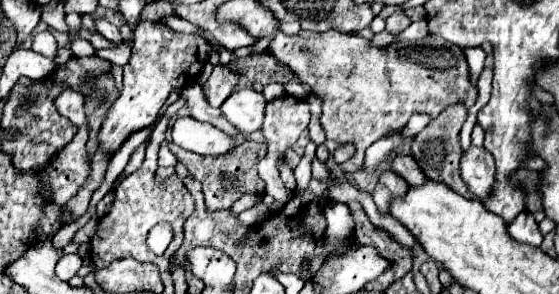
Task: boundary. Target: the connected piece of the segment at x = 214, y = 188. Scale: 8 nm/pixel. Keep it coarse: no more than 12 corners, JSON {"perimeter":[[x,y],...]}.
{"perimeter":[[260,142],[200,156],[168,148],[202,184],[208,212],[266,194]]}

